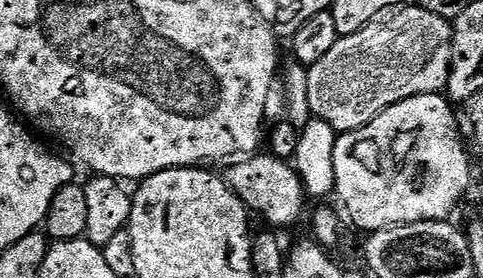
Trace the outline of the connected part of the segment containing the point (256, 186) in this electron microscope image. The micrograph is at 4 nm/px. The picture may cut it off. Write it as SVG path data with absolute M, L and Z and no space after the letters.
M254 153L250 159L239 158L235 167L230 167L224 172L224 178L230 185L230 190L237 195L238 200L246 206L247 212L255 216L263 215L269 226L274 229L278 227L290 227L302 215L302 206L308 203L302 178L287 160L279 159L273 153Z

